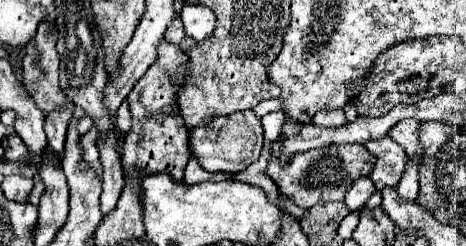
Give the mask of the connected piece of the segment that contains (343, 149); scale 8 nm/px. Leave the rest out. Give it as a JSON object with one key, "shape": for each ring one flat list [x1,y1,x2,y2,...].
{"shape":[[284,137,276,139,270,143,270,159,266,167,266,175,278,185,280,193,288,195,296,205,302,209,310,209,316,203,328,203,328,201,342,201,348,187,360,177,368,177,370,171,374,169,376,157,366,151,364,145,358,143,344,143,344,145,328,145,304,153,292,155,286,163,280,161,280,151,282,151]]}

